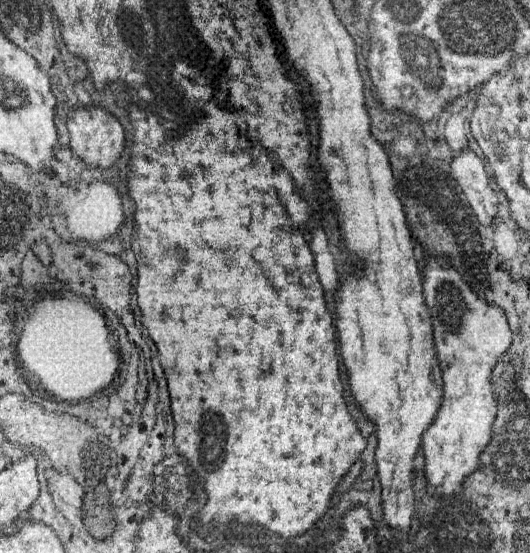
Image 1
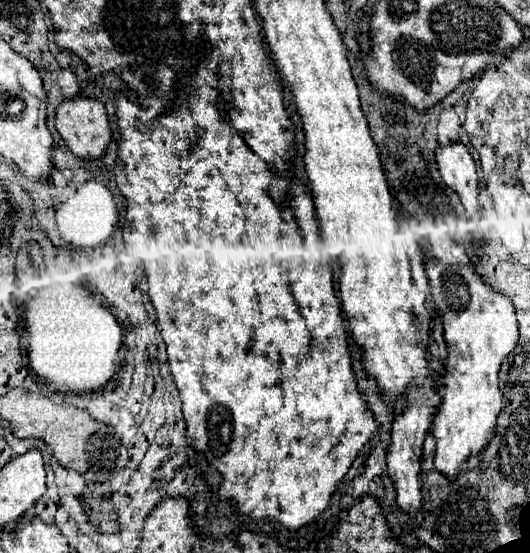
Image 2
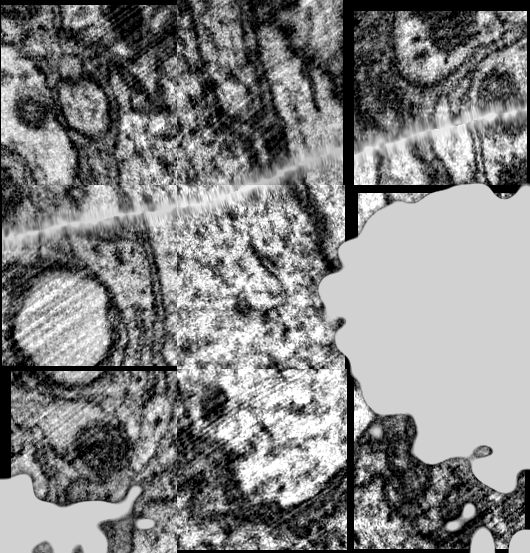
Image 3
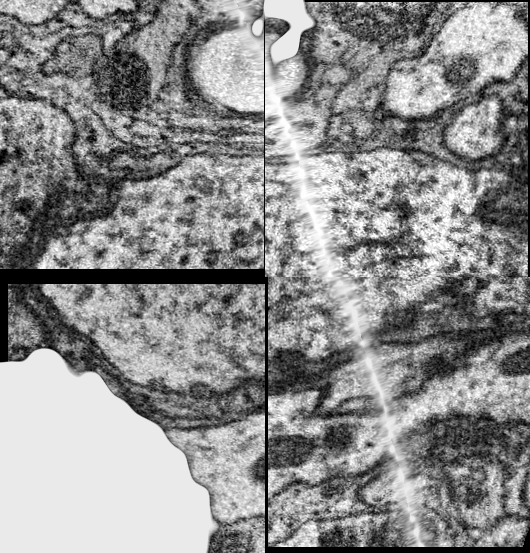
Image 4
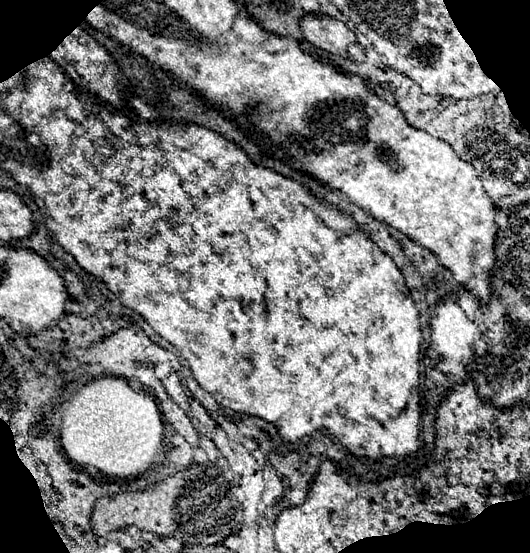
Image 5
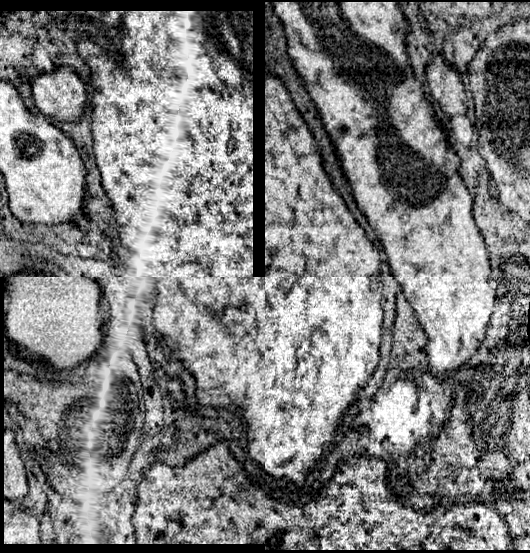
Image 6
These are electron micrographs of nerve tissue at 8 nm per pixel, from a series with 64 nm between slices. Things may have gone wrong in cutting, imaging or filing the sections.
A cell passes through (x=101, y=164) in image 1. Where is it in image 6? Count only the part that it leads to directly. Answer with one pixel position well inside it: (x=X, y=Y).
(x=61, y=95)

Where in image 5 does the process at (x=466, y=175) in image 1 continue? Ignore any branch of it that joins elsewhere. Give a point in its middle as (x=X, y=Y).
(x=329, y=33)

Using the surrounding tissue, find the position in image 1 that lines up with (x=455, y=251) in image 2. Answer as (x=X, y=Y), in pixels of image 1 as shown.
(x=447, y=254)

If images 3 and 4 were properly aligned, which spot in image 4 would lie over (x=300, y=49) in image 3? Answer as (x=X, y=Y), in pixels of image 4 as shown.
(x=482, y=361)

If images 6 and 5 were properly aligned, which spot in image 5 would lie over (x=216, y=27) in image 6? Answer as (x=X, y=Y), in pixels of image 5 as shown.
(x=97, y=83)

